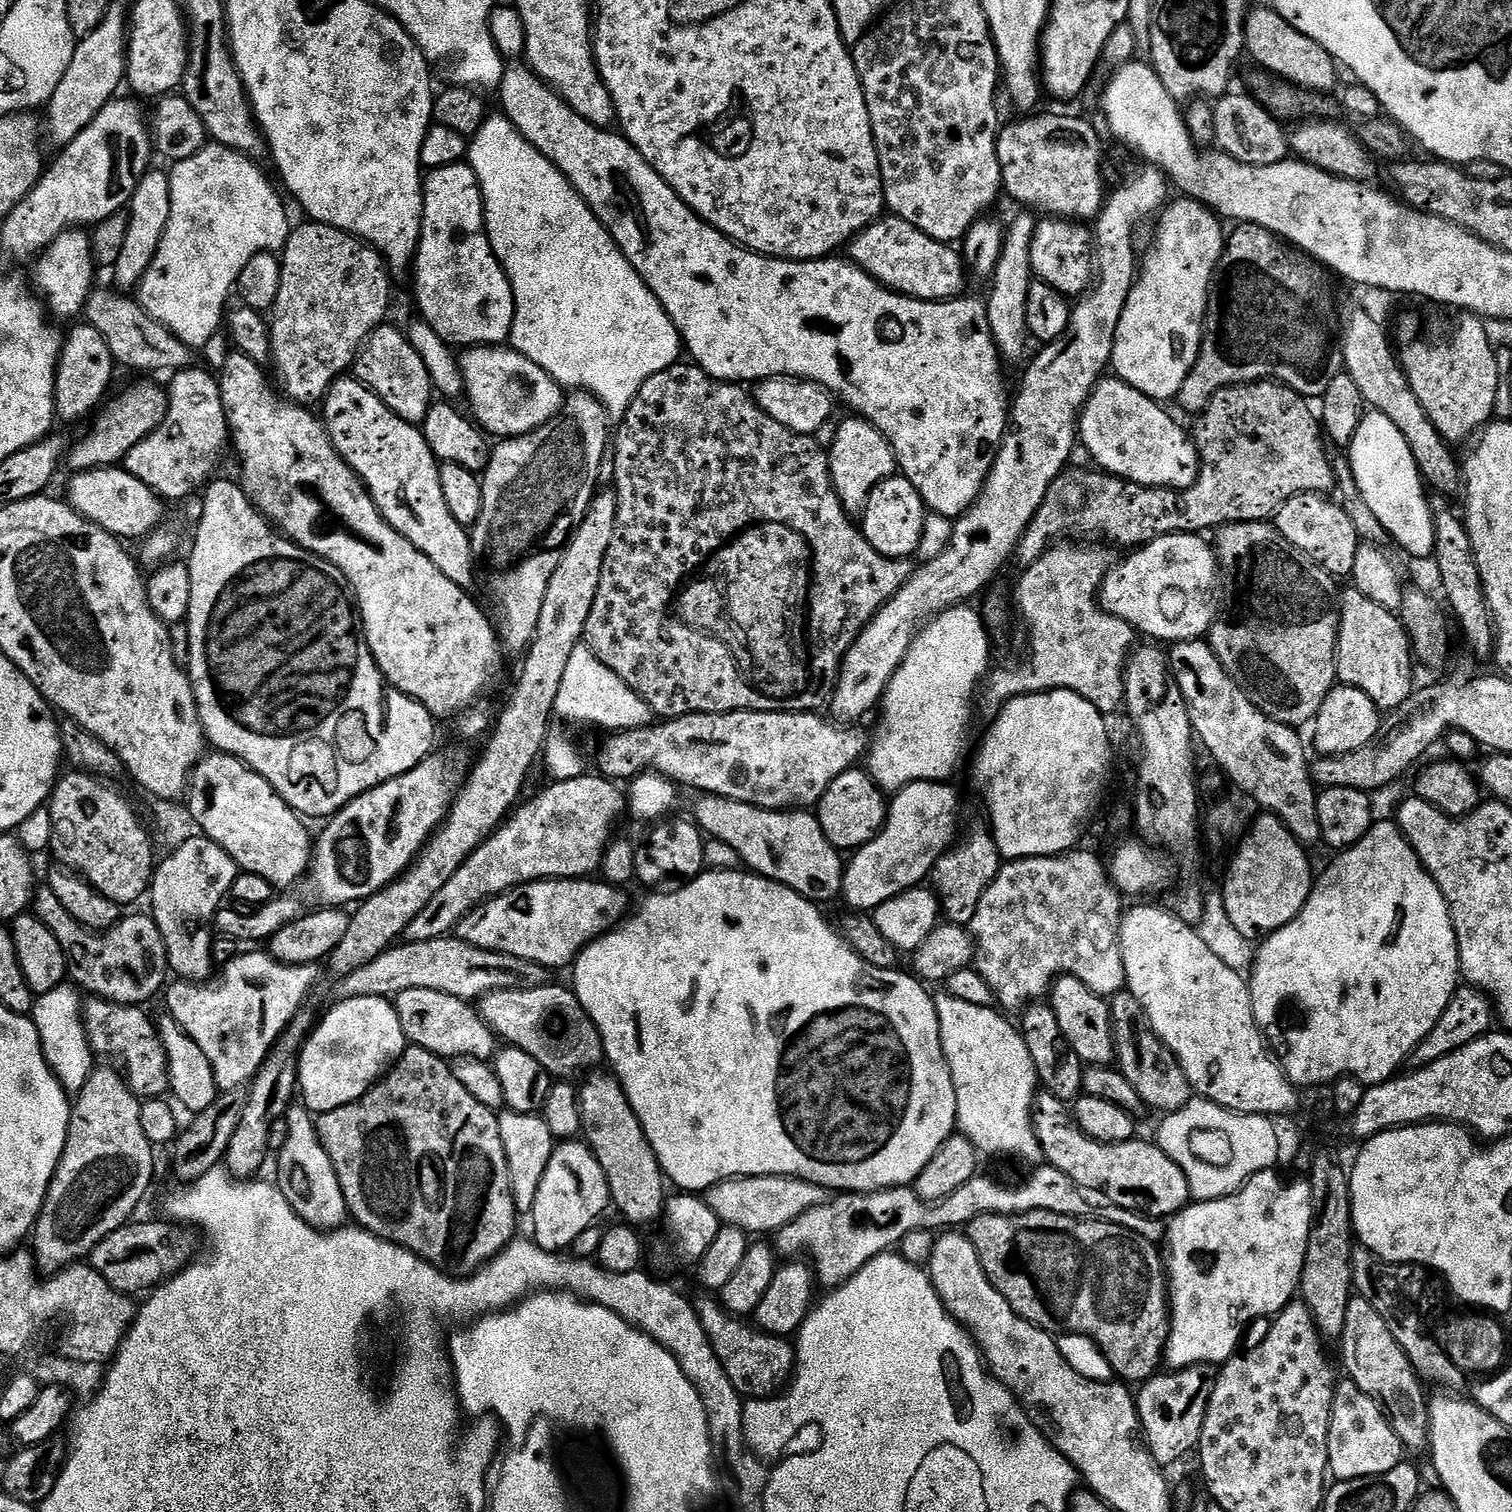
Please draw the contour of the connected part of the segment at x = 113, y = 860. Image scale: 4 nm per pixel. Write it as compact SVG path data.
M83 770L69 773L57 779L50 797L54 818L51 855L56 855L63 867L83 876L106 898L128 906L140 895L143 897L152 883L152 840L131 802L112 785L115 783Z

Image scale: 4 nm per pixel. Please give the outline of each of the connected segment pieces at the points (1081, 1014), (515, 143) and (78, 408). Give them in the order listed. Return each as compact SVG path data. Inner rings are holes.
M1062 976L1052 986L1050 1003L1052 1009L1056 1011L1058 1026L1062 1026L1062 1034L1066 1038L1066 1042L1070 1042L1074 1054L1078 1054L1078 1058L1083 1060L1085 1065L1108 1066L1115 1061L1116 1037L1112 1034L1112 1013L1110 1011L1109 1001L1105 997L1098 995L1096 992L1092 992L1078 978Z
M503 114L485 115L484 125L471 137L470 147L467 149L467 163L472 163L471 175L478 178L482 198L484 199L484 225L490 238L490 246L498 258L498 262L504 268L504 273L508 275L510 286L514 290L514 302L516 303L516 313L514 314L514 326L512 327L511 347L521 352L530 362L534 362L550 378L555 380L561 388L565 390L579 390L591 392L597 400L602 402L602 406L607 410L609 417L613 421L623 420L628 408L634 402L638 390L654 374L662 370L671 368L682 356L682 341L674 322L666 314L666 310L658 302L658 298L646 286L646 282L630 266L630 262L622 254L622 250L614 242L614 238L609 234L607 228L598 217L590 210L588 203L583 200L576 188L557 169L552 161L547 160L537 148L530 143L515 126L508 121L508 117Z
M77 323L72 333L65 335L60 350L60 360L56 363L56 414L68 424L84 420L100 403L105 403L104 395L112 384L112 371L118 368L112 359L110 346L99 332L97 325Z

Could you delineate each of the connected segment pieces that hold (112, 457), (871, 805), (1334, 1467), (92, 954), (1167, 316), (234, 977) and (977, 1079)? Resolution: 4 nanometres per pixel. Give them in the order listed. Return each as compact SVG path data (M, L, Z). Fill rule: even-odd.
M136 384L110 404L107 405L108 413L93 426L92 433L67 449L66 464L72 467L73 473L119 465L130 450L134 450L134 446L138 446L164 421L168 413L168 394L156 384Z
M854 767L838 774L818 805L820 825L829 842L837 850L855 850L869 844L884 828L888 820L889 801L882 789L873 782L867 771Z
M1347 1378L1336 1385L1328 1431L1328 1471L1337 1481L1381 1476L1402 1463L1406 1449L1374 1398L1362 1394Z
M40 886L35 889L34 914L44 923L46 930L50 930L50 934L54 934L54 938L58 938L58 942L68 958L68 976L77 989L99 996L102 1000L111 1000L114 1004L133 1006L147 1005L146 1002L151 996L158 995L159 997L161 995L162 989L169 979L170 971L162 934L159 933L158 926L151 915L125 915L113 928L107 930L83 928L78 922L78 918L72 917L66 911L66 906L62 906L61 900L54 895L54 890L50 890L47 886Z
M1176 198L1176 199L1180 200L1174 201L1175 199L1173 199L1171 203L1169 203L1167 207L1165 207L1163 211L1159 213L1158 221L1160 220L1160 225L1158 225L1156 228L1156 245L1154 245L1153 248L1150 249L1149 252L1145 254L1145 256L1143 253L1142 263L1139 265L1139 275L1136 277L1136 282L1133 285L1133 287L1127 289L1125 296L1128 297L1126 297L1124 300L1124 309L1122 310L1119 309L1118 315L1120 317L1120 321L1118 322L1118 330L1116 331L1116 341L1114 342L1114 350L1112 351L1112 363L1110 365L1111 371L1115 373L1115 375L1119 377L1119 379L1124 380L1130 386L1134 386L1139 390L1139 392L1141 392L1142 394L1146 394L1148 397L1150 397L1150 399L1157 402L1168 402L1168 399L1170 399L1171 396L1172 399L1179 397L1180 391L1182 390L1182 382L1186 382L1186 378L1190 374L1190 370L1192 369L1193 366L1196 365L1196 359L1200 357L1200 343L1204 341L1204 315L1206 314L1206 310L1208 309L1208 291L1211 290L1212 288L1212 277L1215 276L1216 274L1216 266L1217 264L1220 263L1220 255L1224 253L1226 247L1226 232L1223 232L1223 230L1220 229L1221 221L1218 219L1216 213L1212 211L1212 209L1204 207L1203 204L1199 204L1197 200L1191 198Z
M245 951L223 965L218 986L185 980L169 983L164 992L167 1006L165 1009L187 1036L198 1043L206 1058L210 1059L217 1089L223 1092L240 1088L247 1085L255 1076L285 1028L301 1011L306 996L320 976L320 970L322 972L320 964L284 964L277 962L267 951Z
M942 994L942 996L937 995L935 1002L936 1013L938 1014L938 1026L940 1027L940 1041L944 1047L944 1057L948 1059L948 1065L952 1071L952 1081L954 1082L954 1090L956 1091L956 1122L959 1131L976 1148L977 1153L985 1154L984 1152L989 1152L992 1156L1021 1156L1022 1159L1029 1160L1032 1166L1043 1165L1045 1163L1044 1151L1038 1142L1036 1129L1034 1127L1034 1105L1038 1095L1036 1067L1034 1066L1034 1058L1030 1058L1030 1050L1026 1050L1026 1042L1019 1027L1017 1027L1015 1023L1011 1024L1010 1021L1003 1020L1003 1018L999 1016L1001 1013L992 1006L983 1008L971 1002L964 1002L960 998L949 994Z

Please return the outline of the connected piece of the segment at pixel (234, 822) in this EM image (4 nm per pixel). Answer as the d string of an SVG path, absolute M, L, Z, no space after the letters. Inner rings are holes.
M218 751L201 756L188 777L186 805L190 814L199 820L204 835L226 850L240 872L258 874L258 878L266 878L276 890L291 889L304 879L314 851L314 836L308 833L304 825L307 823L278 795L274 786L266 782L266 778L259 776L238 757Z

